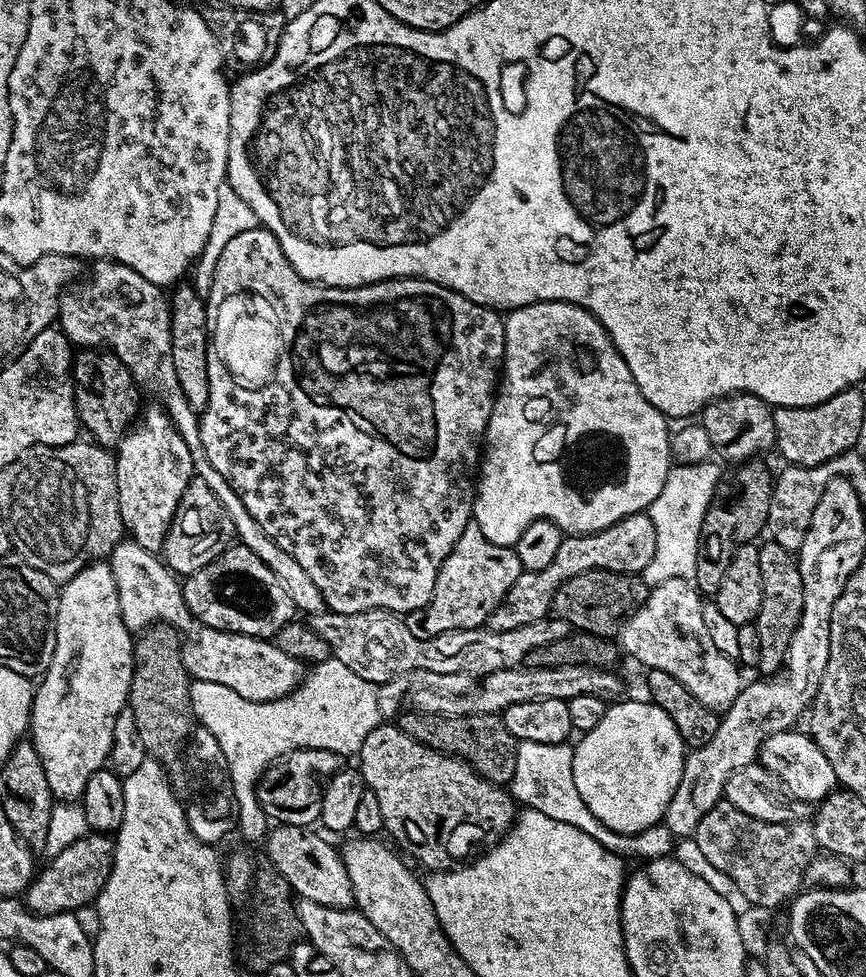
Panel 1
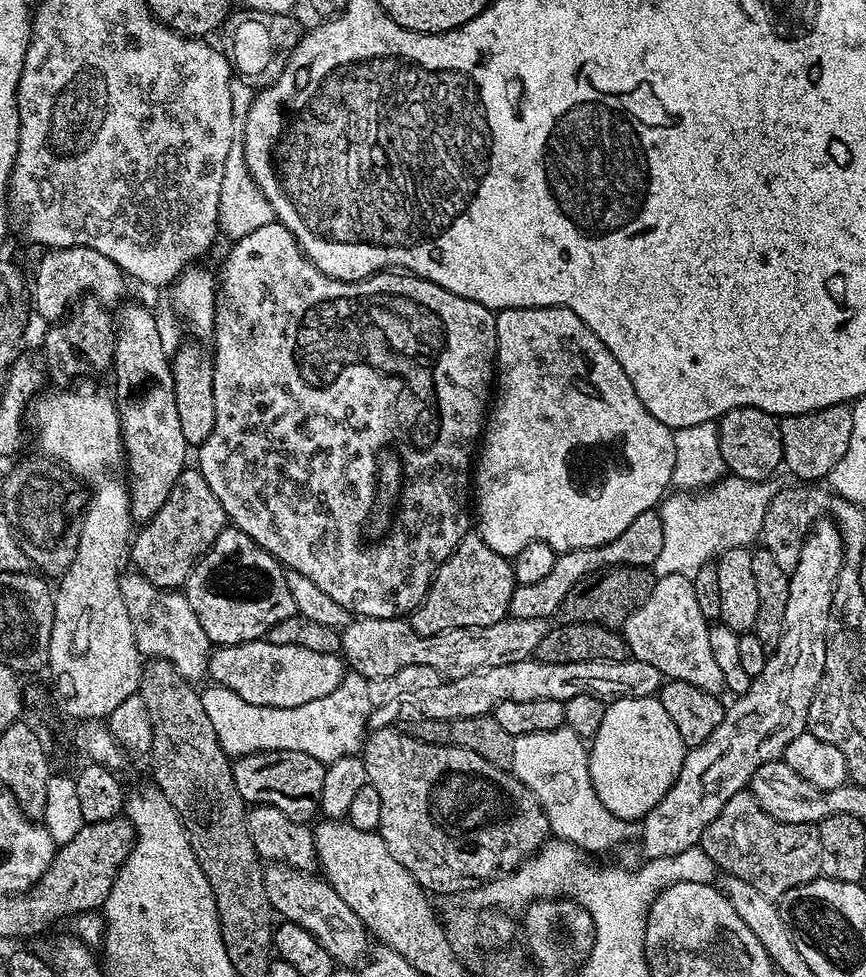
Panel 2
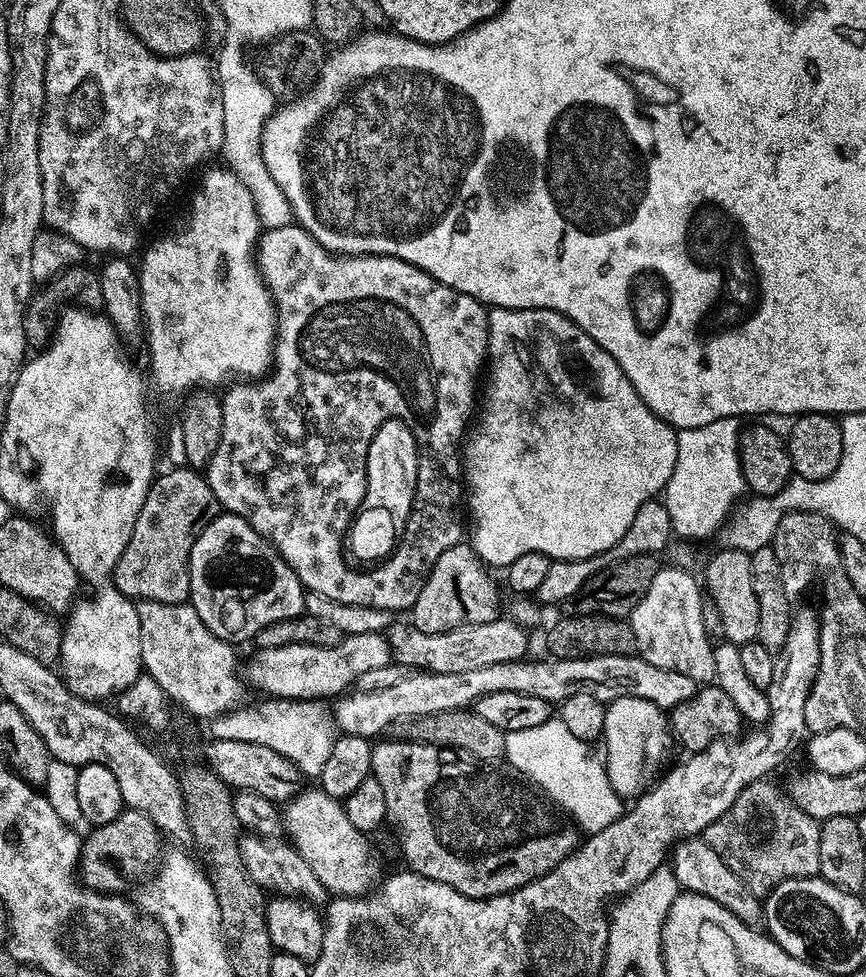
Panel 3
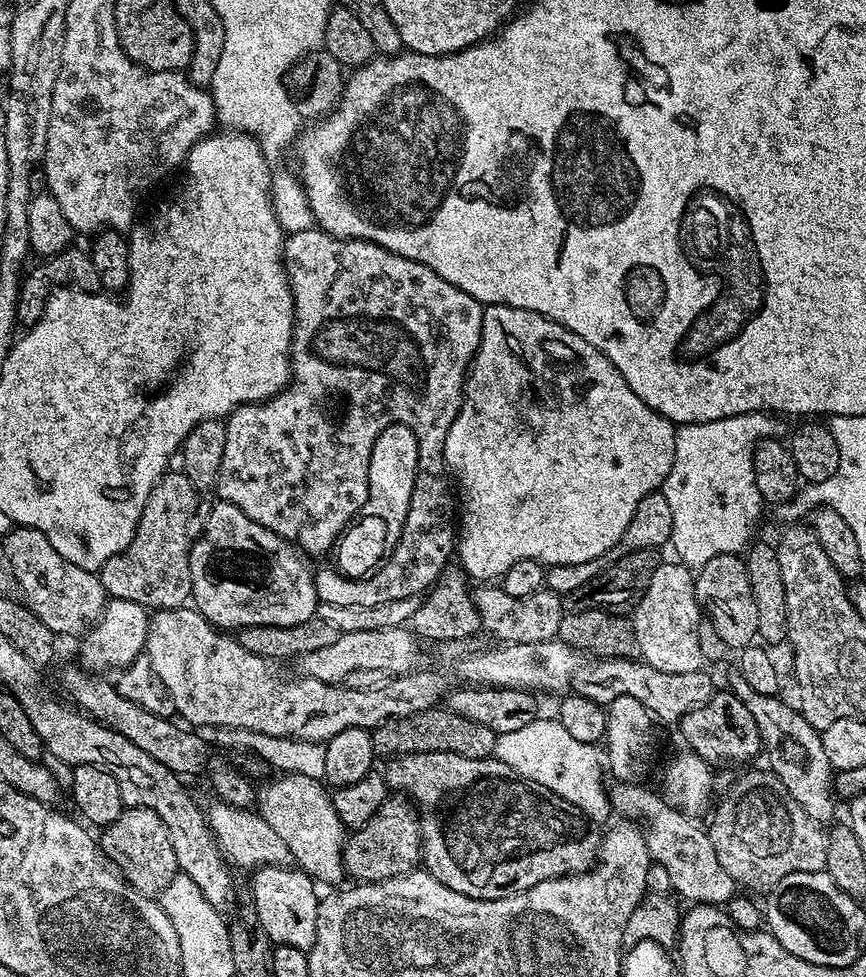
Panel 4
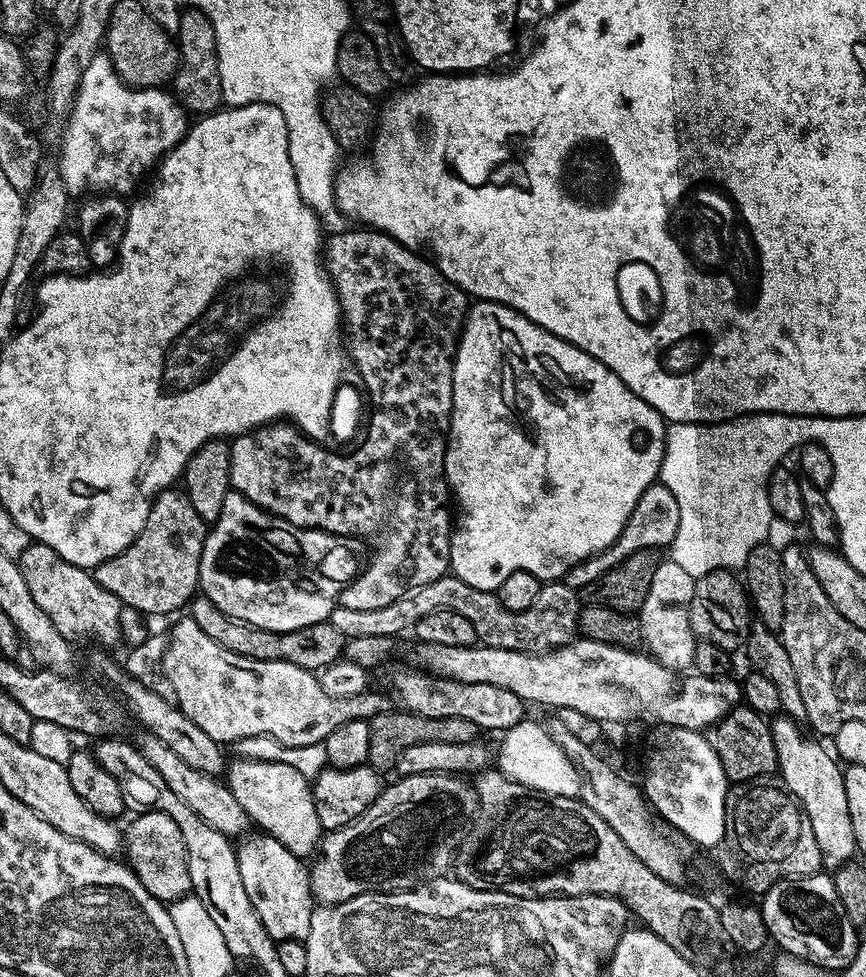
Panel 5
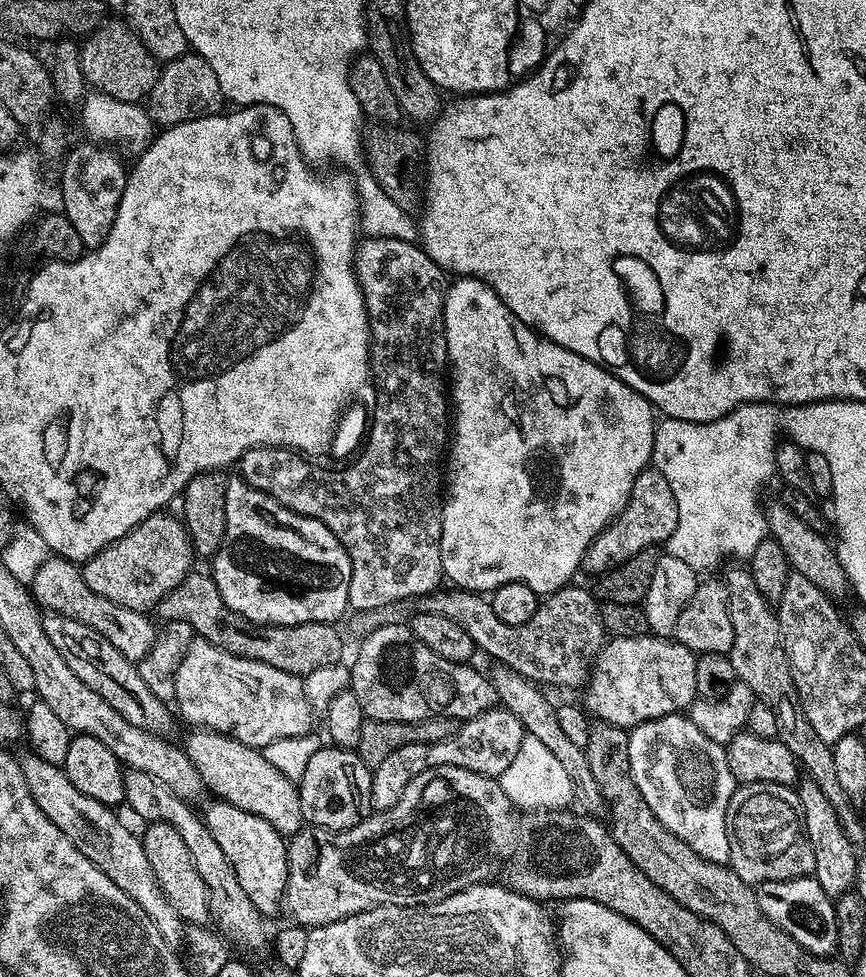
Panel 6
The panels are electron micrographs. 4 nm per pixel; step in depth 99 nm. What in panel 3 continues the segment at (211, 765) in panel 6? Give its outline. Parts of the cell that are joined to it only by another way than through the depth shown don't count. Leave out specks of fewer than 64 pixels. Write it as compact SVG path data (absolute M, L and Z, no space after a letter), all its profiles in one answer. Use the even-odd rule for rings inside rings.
M312 786L309 792L308 789L301 791L295 799L287 801L285 808L288 809L283 809L282 812L282 828L286 836L288 832L287 839L292 847L298 850L298 854L306 858L306 863L309 864L310 870L314 870L318 882L322 882L322 886L333 897L360 898L377 887L381 879L380 864L372 853L372 844L368 841L371 839L365 833L354 830L354 826L350 826L350 818L346 818L341 801L330 798L330 794L320 791L319 787Z

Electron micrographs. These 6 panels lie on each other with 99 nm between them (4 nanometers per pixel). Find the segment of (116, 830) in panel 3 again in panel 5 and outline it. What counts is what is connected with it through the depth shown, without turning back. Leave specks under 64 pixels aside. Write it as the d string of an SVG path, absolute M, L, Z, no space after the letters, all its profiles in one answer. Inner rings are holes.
M151 810L141 811L128 828L122 832L122 852L126 857L126 863L132 869L134 875L150 890L154 898L165 902L181 900L192 892L190 882L190 866L186 862L186 842L182 842L182 830L174 823L170 814L162 814Z

